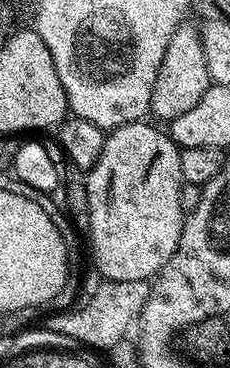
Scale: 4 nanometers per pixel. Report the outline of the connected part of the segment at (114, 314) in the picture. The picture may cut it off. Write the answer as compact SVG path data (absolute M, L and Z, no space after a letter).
M104 280L99 284L101 286L81 306L76 304L67 310L49 313L49 318L42 322L43 329L70 336L73 344L81 342L101 352L109 351L112 345L129 337L130 331L139 323L142 308L146 308L146 300L152 291L149 280Z

